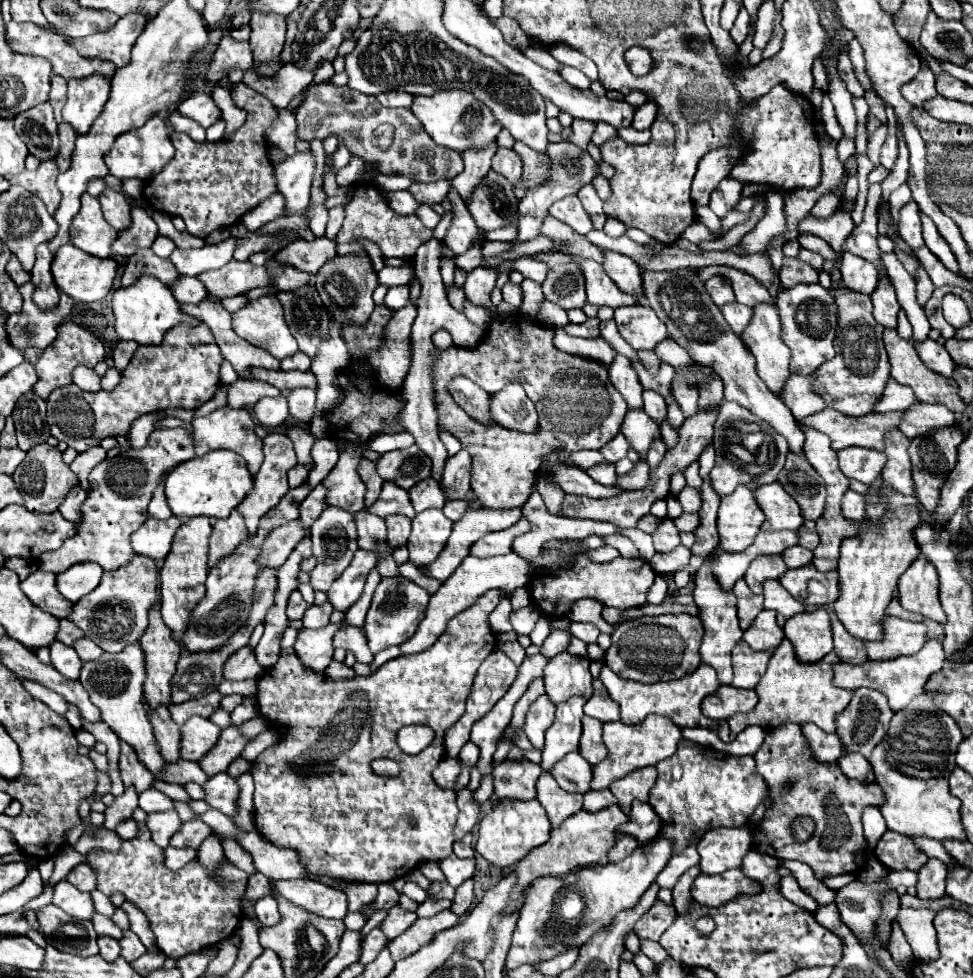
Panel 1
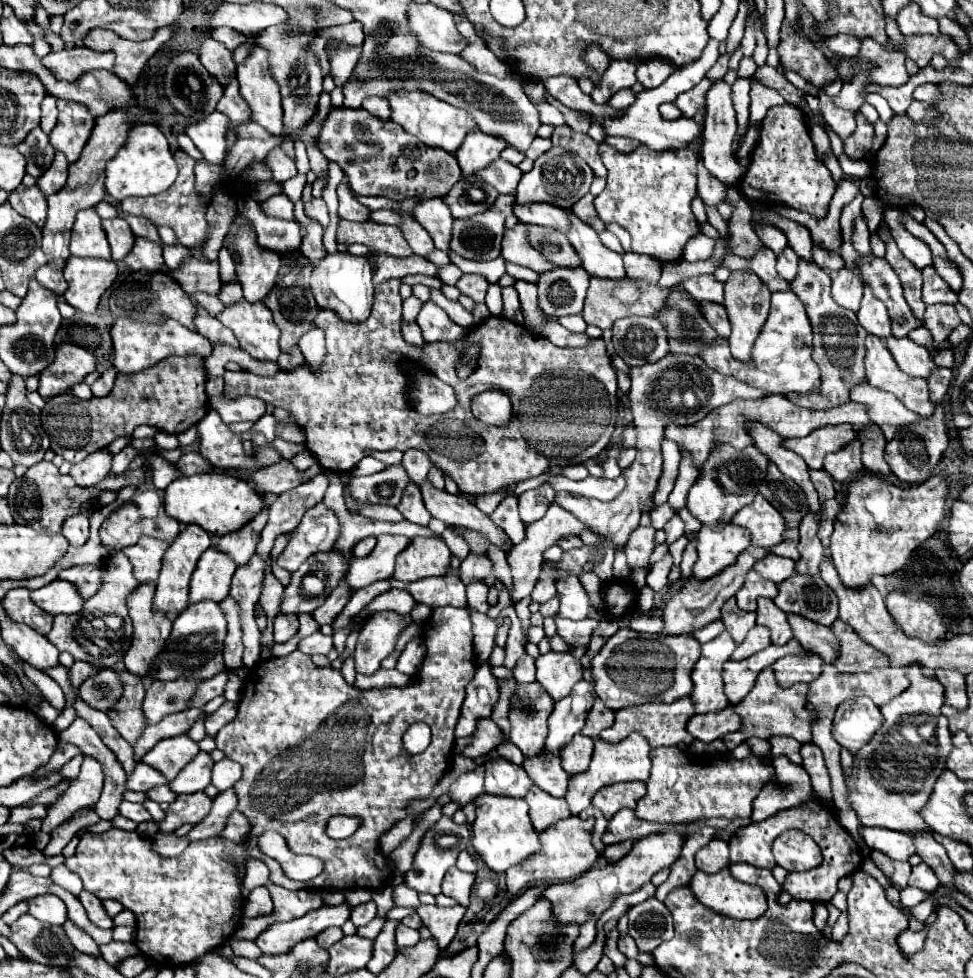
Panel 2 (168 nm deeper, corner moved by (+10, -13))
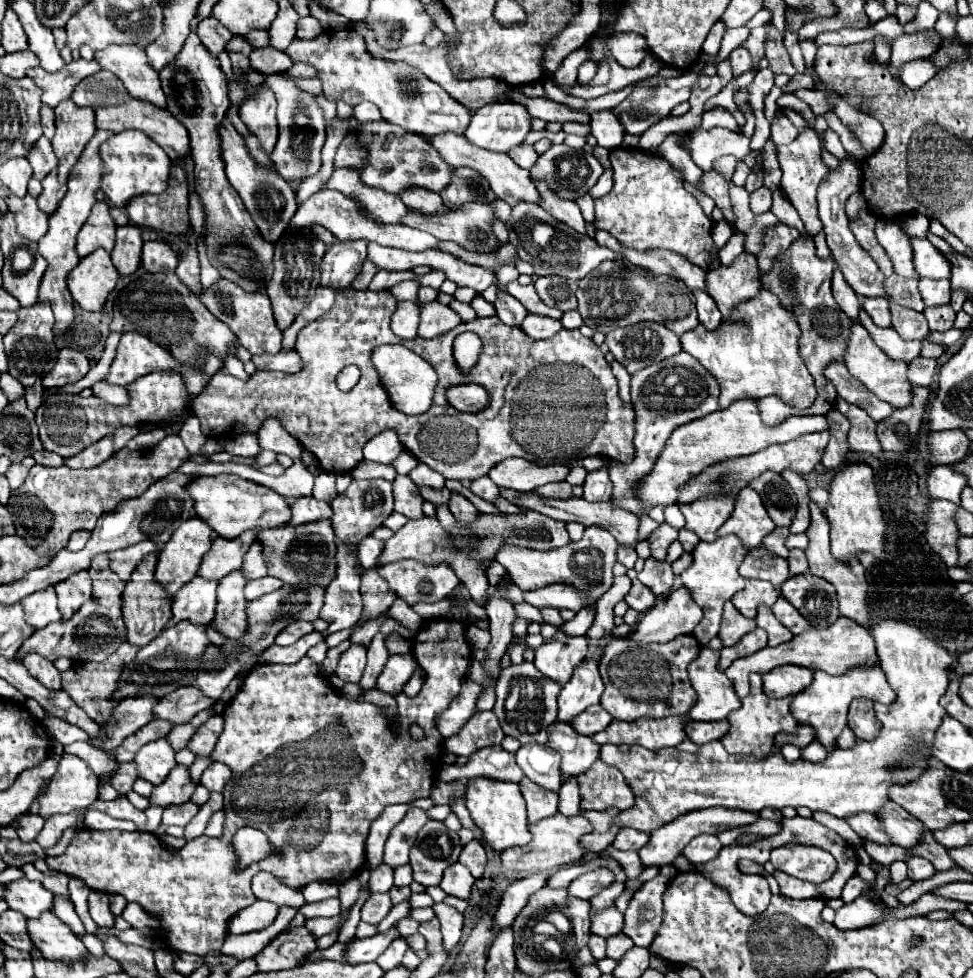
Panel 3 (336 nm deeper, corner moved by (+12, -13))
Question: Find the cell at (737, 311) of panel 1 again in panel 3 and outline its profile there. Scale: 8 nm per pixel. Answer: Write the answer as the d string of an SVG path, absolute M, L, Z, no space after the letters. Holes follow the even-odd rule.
M694 289L694 297L696 297L696 309L698 309L698 319L700 323L712 331L716 329L720 323L722 323L722 315L720 311L716 309L716 303L712 301L712 297L706 293L706 291L700 291L700 289Z

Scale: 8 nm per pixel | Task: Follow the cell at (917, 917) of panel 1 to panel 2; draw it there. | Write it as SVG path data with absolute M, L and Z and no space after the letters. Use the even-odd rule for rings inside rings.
M936 911L932 913L928 919L924 922L924 927L920 931L912 931L912 929L904 929L900 935L898 935L898 947L904 955L916 955L918 949L922 949L924 945L924 937L929 926L936 920Z

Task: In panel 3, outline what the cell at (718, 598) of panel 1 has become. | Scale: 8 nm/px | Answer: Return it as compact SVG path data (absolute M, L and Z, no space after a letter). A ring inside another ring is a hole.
M704 647L700 657L688 665L692 687L698 693L698 701L688 715L696 721L722 721L730 711L740 709L740 697L732 681L718 671L718 661L720 655Z

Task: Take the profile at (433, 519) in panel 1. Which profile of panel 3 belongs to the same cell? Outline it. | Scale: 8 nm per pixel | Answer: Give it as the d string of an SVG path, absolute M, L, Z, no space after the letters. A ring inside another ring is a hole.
M404 559L378 567L378 575L388 581L388 589L408 605L438 603L460 583L446 565L430 567L420 561Z

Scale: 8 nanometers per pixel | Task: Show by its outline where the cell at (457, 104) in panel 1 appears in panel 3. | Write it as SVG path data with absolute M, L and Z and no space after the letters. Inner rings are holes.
M324 31L312 41L302 41L298 37L284 49L292 63L308 63L316 69L316 77L322 81L322 93L328 101L344 101L356 105L358 101L372 101L378 105L382 117L388 123L400 125L412 133L464 133L470 121L470 111L454 101L438 83L430 81L420 69L410 67L402 61L376 59L366 49L366 41L358 31Z

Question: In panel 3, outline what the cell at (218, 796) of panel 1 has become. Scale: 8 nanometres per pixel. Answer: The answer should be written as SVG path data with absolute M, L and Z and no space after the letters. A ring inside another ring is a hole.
M192 801L184 803L184 805L172 805L172 807L164 809L164 817L162 817L162 825L160 825L158 833L162 835L166 831L166 827L170 827L170 825L186 827L196 813L198 813L198 805L194 805Z

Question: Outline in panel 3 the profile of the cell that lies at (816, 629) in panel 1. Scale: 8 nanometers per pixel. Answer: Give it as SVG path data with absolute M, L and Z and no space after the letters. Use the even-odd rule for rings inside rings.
M784 665L776 667L772 673L762 675L764 679L764 693L768 697L790 697L800 693L812 683L812 671L798 667L798 665Z

